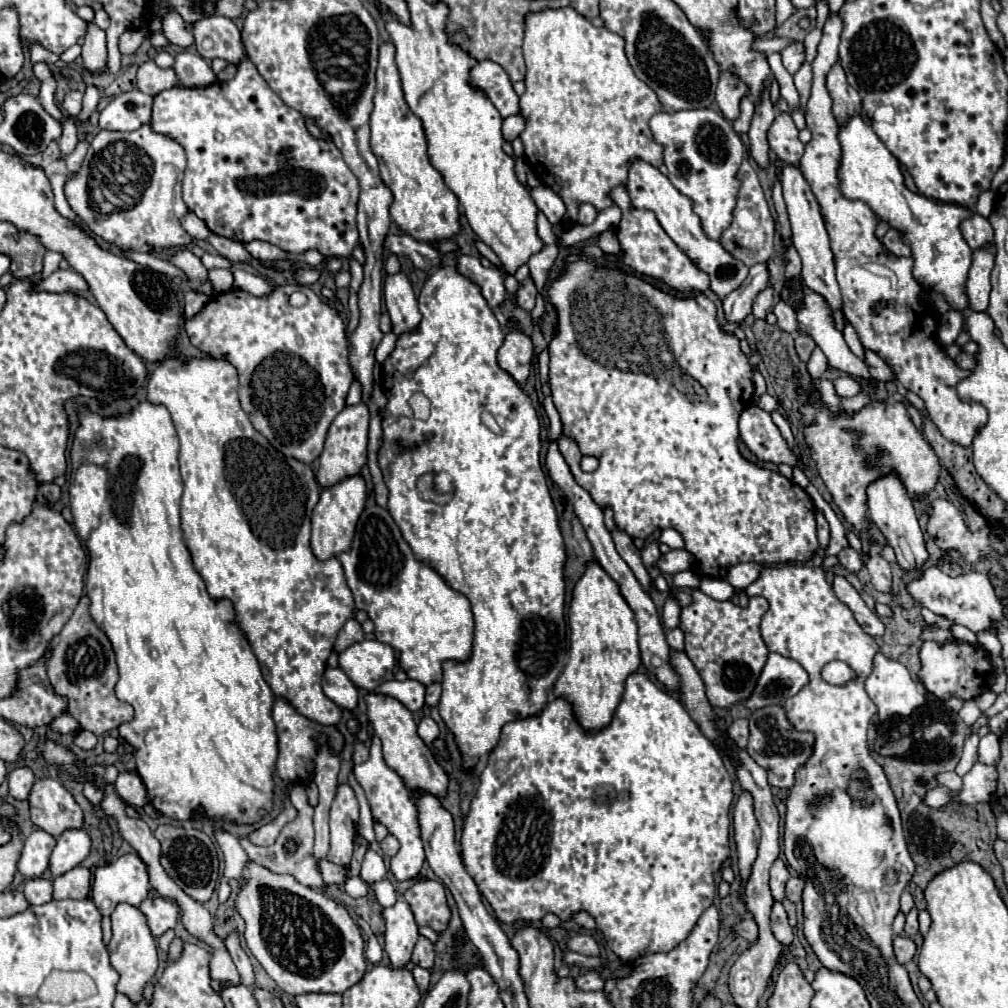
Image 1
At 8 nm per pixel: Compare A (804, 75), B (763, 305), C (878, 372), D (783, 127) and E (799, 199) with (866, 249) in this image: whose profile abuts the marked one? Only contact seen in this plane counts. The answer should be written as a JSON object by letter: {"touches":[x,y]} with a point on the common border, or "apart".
{"A":{"touches":[811,86]},"B":"apart","C":{"touches":[884,361]},"D":{"touches":[801,156]},"E":{"touches":[828,237]}}

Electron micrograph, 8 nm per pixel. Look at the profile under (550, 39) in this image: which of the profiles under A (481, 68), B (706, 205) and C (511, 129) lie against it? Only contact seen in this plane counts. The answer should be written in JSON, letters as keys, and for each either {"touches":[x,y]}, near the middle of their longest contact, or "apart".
{"A":{"touches":[519,105]},"B":{"touches":[654,138]},"C":{"touches":[524,124]}}

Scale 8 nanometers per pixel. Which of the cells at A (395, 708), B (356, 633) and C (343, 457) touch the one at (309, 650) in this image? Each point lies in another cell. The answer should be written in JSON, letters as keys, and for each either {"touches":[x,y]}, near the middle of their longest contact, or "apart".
{"A":"apart","B":{"touches":[340,630]},"C":{"touches":[317,481]}}

